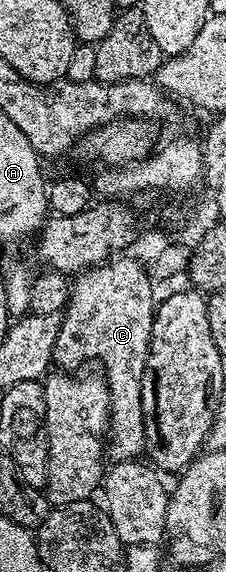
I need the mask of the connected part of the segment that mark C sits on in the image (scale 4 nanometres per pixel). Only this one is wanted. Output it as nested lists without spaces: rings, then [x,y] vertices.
[[[127,257],[94,268],[99,278],[95,283],[95,295],[72,294],[53,356],[54,366],[67,373],[78,372],[78,367],[94,359],[103,366],[101,375],[111,402],[105,455],[111,463],[138,460],[147,447],[149,415],[143,412],[143,375],[145,379],[149,371],[147,358],[151,356],[151,334],[157,306],[157,296],[151,288],[152,276],[148,272],[147,276],[135,260],[123,258]]]

